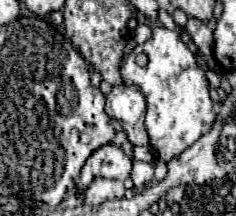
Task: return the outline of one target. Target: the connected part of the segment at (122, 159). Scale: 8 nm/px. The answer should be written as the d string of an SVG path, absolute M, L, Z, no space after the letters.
M107 143L97 153L91 153L91 157L85 161L81 169L81 179L79 179L79 189L85 191L89 181L93 177L109 177L109 179L121 179L125 181L131 173L131 159L117 147L115 143Z

